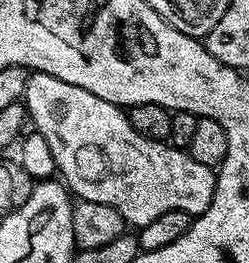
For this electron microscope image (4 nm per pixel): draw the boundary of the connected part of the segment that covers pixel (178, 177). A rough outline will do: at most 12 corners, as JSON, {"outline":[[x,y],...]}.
{"outline":[[28,74],[72,196],[135,229],[209,209],[216,172],[119,104]]}

